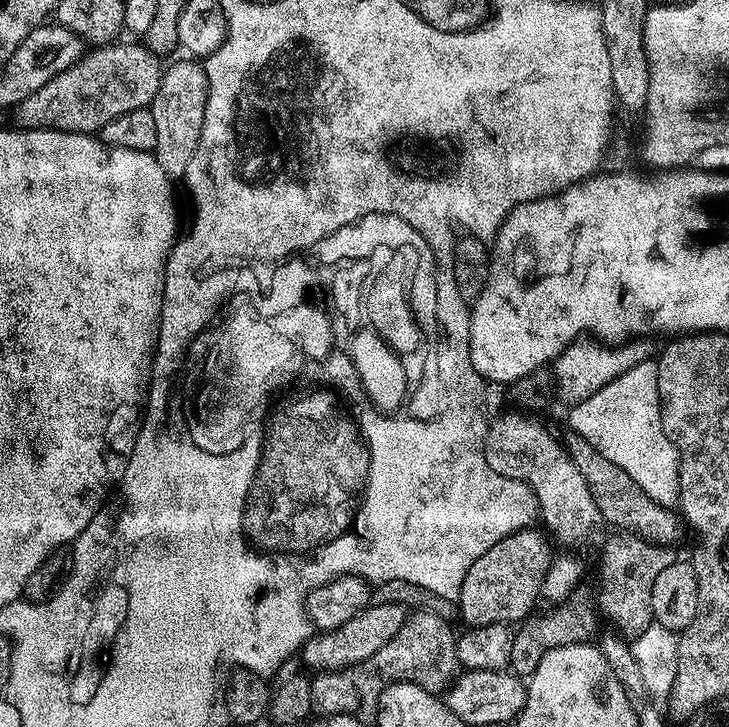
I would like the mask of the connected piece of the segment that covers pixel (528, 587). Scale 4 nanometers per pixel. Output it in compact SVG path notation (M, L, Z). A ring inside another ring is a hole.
M534 528L524 529L514 535L508 535L501 542L490 546L490 550L486 550L486 554L482 554L482 558L478 558L474 566L470 566L470 570L466 570L466 578L462 578L458 597L458 616L461 621L465 620L468 628L491 624L510 626L515 624L514 622L525 621L532 614L530 612L535 604L538 604L541 586L552 561L552 553L550 554L544 542L545 537L538 536L536 531Z

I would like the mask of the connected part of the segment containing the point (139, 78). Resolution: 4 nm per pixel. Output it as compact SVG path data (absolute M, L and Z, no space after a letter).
M121 42L106 44L103 46L93 47L91 50L85 51L84 57L80 59L74 66L70 66L70 70L62 70L62 74L58 74L58 78L50 78L50 82L46 82L46 86L42 86L42 90L38 90L34 94L30 94L30 98L26 98L26 102L22 102L14 110L17 125L20 128L49 128L55 132L83 132L85 134L96 134L102 126L106 126L106 122L114 122L114 118L118 118L118 114L130 114L130 110L138 110L151 105L154 94L158 94L158 86L164 77L165 65L162 63L161 57L155 56L153 52L140 42L132 42L136 44L120 44Z

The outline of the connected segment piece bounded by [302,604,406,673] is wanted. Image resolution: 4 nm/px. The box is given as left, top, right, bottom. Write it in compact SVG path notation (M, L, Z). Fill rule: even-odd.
M372 604L362 609L354 618L350 618L350 622L346 622L334 630L309 635L308 641L304 643L302 649L302 657L304 656L305 662L310 667L316 668L312 670L317 673L337 672L339 668L354 666L358 662L370 658L370 654L378 654L378 650L382 650L382 646L386 646L386 642L390 642L390 638L394 638L394 634L398 634L398 630L402 630L405 619L406 609L402 606Z

